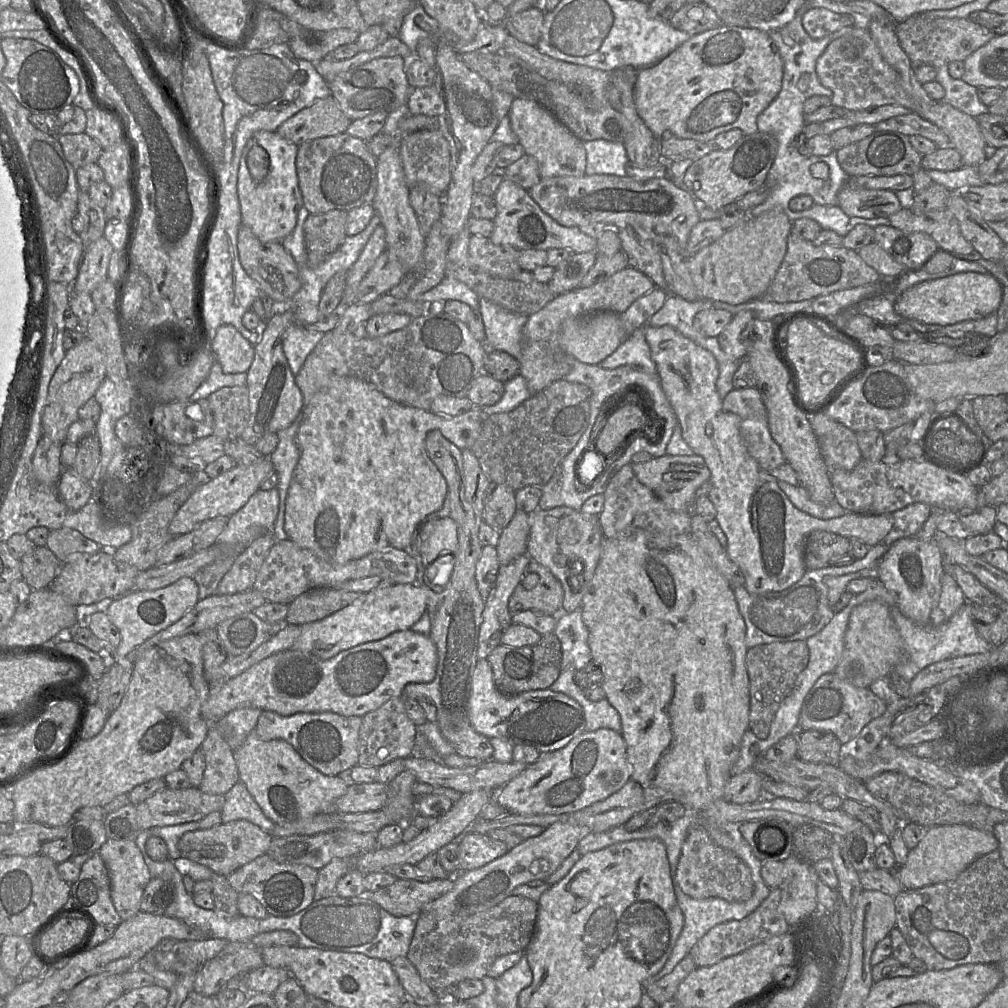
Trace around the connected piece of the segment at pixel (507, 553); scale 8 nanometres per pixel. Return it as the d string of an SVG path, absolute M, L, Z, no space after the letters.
M516 511L509 524L500 531L500 538L496 545L501 566L509 564L517 557L527 553L529 533L528 514Z

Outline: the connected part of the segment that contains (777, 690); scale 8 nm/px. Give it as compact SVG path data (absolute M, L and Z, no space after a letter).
M805 640L773 642L750 648L746 653L746 669L750 688L749 729L766 739L776 712L791 693L798 675L807 667L809 649Z

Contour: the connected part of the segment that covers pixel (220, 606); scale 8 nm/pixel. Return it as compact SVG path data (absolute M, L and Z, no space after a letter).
M250 589L248 591L232 595L213 594L203 600L199 600L195 604L195 606L189 609L178 621L145 640L141 645L139 645L133 651L131 651L126 656L126 658L130 660L134 665L134 661L137 658L137 656L139 656L148 648L160 643L161 641L168 640L174 637L184 636L186 634L197 634L209 628L216 628L216 626L222 621L242 613L252 612L255 608L267 602L270 601L268 601L265 597L262 596L260 592L254 589Z

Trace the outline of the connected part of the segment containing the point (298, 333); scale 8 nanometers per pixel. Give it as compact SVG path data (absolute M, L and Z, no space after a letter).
M293 323L283 335L283 351L289 366L296 375L303 366L308 355L314 350L325 333L309 330Z

